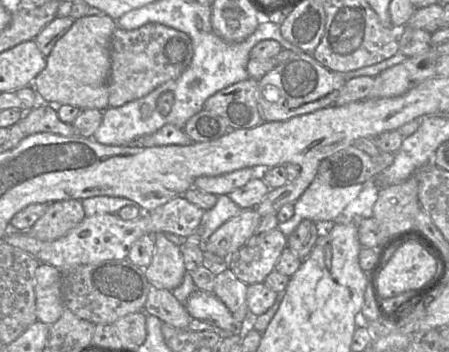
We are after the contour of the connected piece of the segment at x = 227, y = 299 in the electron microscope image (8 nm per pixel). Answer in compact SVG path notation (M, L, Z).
M228 267L215 277L213 294L230 310L233 317L241 322L249 321L249 310L246 301L248 285L239 280Z

